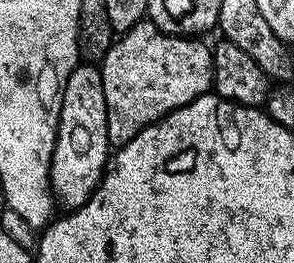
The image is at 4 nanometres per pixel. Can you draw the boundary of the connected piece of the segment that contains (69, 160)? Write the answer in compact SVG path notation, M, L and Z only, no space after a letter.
M80 63L69 74L63 87L63 109L59 115L59 129L55 135L55 149L51 155L51 195L64 204L64 209L80 208L103 181L109 163L107 143L107 107L103 89L103 73L94 63Z

